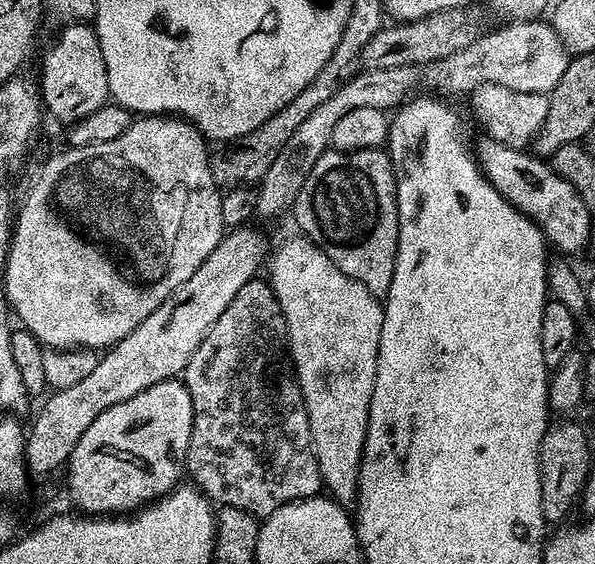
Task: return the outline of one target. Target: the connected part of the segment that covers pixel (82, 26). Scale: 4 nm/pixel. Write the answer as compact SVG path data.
M66 23L61 26L58 38L54 46L42 57L42 81L40 80L40 92L45 112L50 113L62 124L69 127L84 119L84 115L92 115L92 111L100 111L111 100L108 87L108 71L104 63L104 55L100 47L100 39L90 23Z

